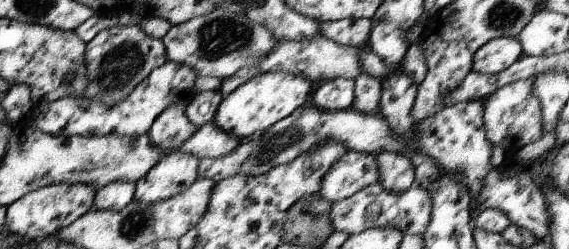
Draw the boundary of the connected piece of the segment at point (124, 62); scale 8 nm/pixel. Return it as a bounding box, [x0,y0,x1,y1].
[81,24,167,107]

